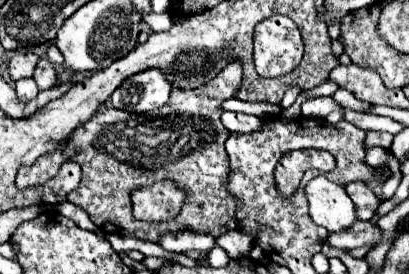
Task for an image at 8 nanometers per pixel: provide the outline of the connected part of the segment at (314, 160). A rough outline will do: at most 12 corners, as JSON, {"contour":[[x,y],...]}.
{"contour":[[318,149],[286,152],[276,170],[282,198],[298,190],[302,174],[336,167],[335,158]]}

